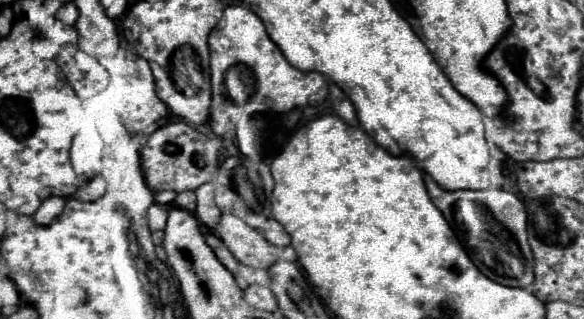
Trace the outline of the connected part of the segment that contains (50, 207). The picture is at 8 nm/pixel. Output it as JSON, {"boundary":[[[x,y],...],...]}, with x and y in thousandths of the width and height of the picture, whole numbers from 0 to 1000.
{"boundary":[[[99,614],[79,621],[79,627],[68,639],[65,665],[55,677],[55,690],[58,690],[62,702],[82,702],[82,696],[89,696],[89,690],[106,665],[106,652],[110,652],[110,621],[99,621]]]}

